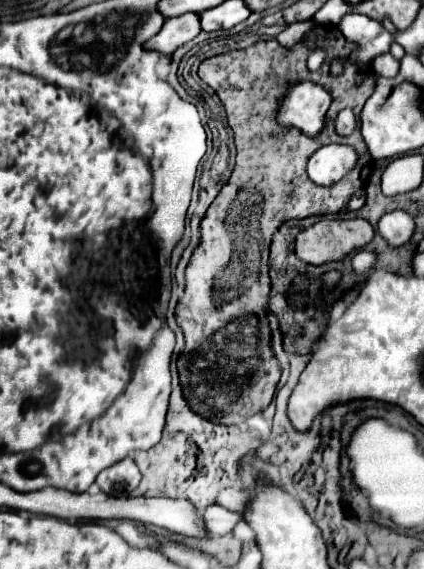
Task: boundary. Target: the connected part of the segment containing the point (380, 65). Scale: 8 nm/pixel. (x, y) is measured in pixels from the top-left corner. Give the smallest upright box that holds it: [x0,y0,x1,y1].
[371,53,399,77]

